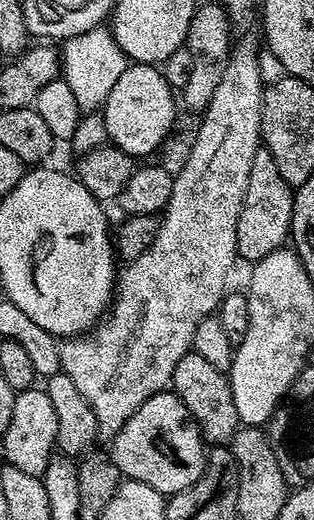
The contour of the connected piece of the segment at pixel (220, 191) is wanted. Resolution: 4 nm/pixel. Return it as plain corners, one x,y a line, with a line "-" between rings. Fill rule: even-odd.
258,36
256,37
243,37
240,41
238,38
232,44
231,54
225,63
225,75
221,75
221,83
217,86
213,99
209,99
209,107
204,109
201,114
203,122
200,123
199,130
195,133
195,142
192,143
191,150
188,151
187,158
183,161
183,166
180,167
179,173
177,169
173,176
173,195
169,195
167,208
161,214
159,230
153,239
153,243
149,243
145,255
137,255
137,259
126,266
127,270
124,273
122,270
118,274
117,288
113,294
113,300
102,320
88,329
86,333
66,338
60,344
61,371
65,375
69,375
69,379
73,379
77,391
81,391
81,395
85,395
89,407
93,407
93,415
97,415
100,438
114,438
115,433
121,431
121,427
125,427
125,423
131,418
133,411
137,411
137,407
141,407
141,403
145,403
145,399
164,392
170,386
173,371
177,371
177,363
181,363
181,359
185,354
192,352
193,331
197,331
197,323
201,323
201,319
212,316
218,310
225,294
228,292
227,280
231,277
231,268
234,267
235,261
237,262
237,219
241,215
241,203
245,199
245,187
249,187
249,170
253,168
253,155
261,147
261,111
263,110
263,90
265,86
261,79
261,69
259,67
261,41

